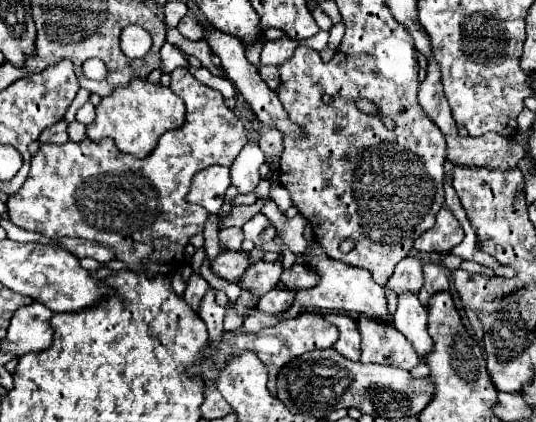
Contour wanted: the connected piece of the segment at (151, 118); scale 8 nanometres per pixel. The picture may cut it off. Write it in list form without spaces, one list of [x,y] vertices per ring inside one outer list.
[[[139,77],[103,97],[95,107],[95,113],[95,121],[87,125],[87,137],[91,141],[111,137],[121,151],[137,157],[147,157],[165,131],[181,127],[181,123],[185,121],[185,105],[181,97],[177,97],[169,87],[163,87],[161,83],[149,83],[147,79]]]

